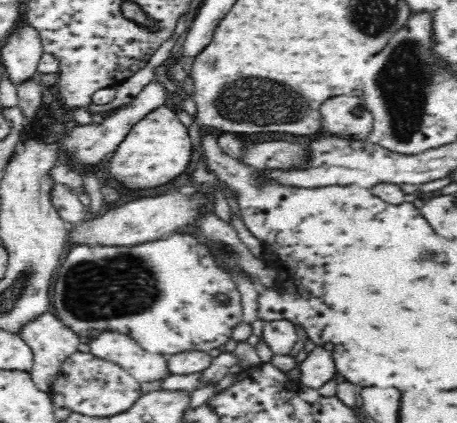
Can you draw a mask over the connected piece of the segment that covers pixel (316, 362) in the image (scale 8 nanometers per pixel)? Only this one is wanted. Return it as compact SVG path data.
M316 346L297 369L300 371L299 383L318 390L337 374L334 352Z

